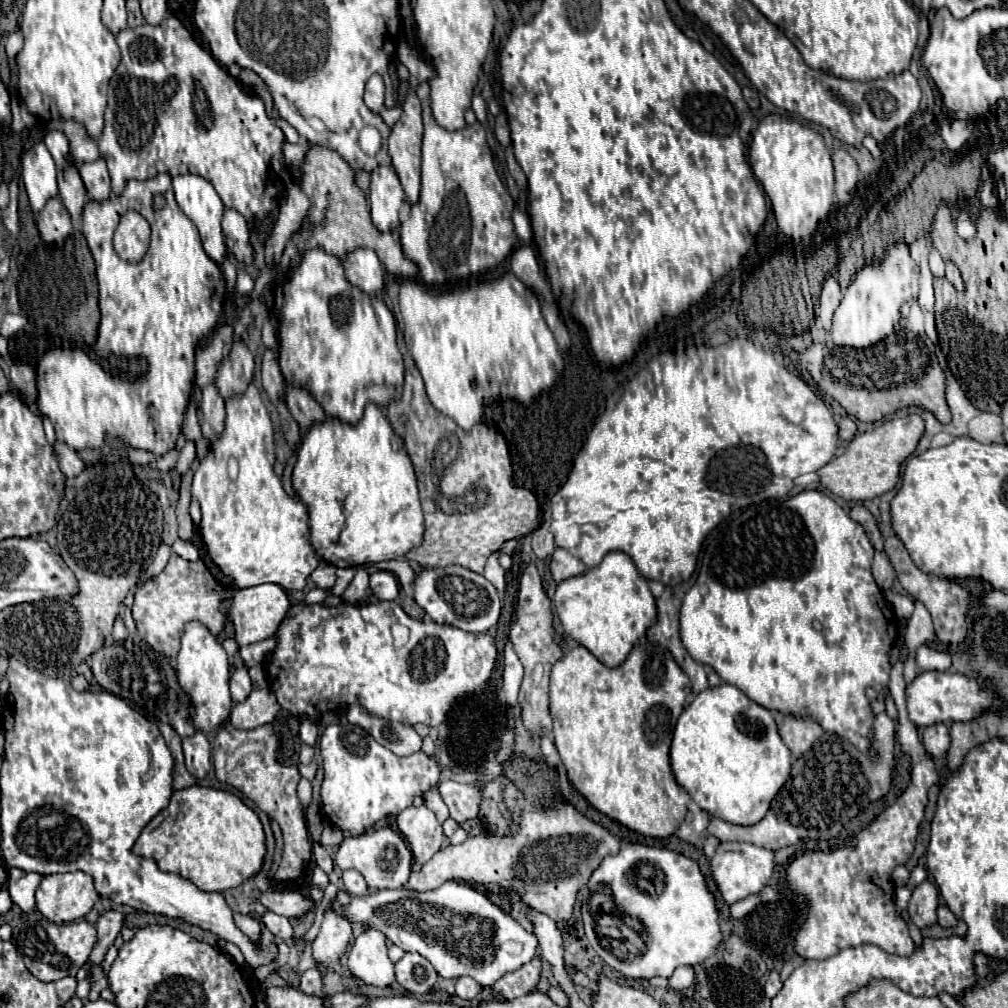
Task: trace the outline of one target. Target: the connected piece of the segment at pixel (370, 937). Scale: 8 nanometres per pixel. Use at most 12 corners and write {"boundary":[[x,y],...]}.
{"boundary":[[367,928],[349,952],[349,970],[371,986],[391,986],[387,938]]}

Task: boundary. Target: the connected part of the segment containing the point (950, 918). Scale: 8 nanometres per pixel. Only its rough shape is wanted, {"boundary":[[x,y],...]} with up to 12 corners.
{"boundary":[[945,904],[937,908],[937,922],[953,928],[957,918]]}

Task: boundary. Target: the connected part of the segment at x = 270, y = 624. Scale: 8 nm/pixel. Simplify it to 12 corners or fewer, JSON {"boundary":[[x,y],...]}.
{"boundary":[[281,586],[237,590],[231,622],[239,646],[271,638],[287,614]]}

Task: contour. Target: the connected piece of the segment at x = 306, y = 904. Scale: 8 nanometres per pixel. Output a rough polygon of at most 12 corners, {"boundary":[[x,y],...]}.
{"boundary":[[267,892],[259,902],[285,918],[305,918],[317,904],[305,892]]}

